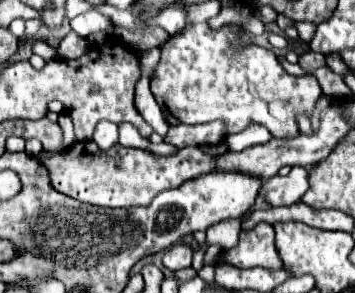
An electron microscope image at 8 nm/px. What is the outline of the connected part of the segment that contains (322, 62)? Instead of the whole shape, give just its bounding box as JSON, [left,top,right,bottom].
[298,52,326,70]

